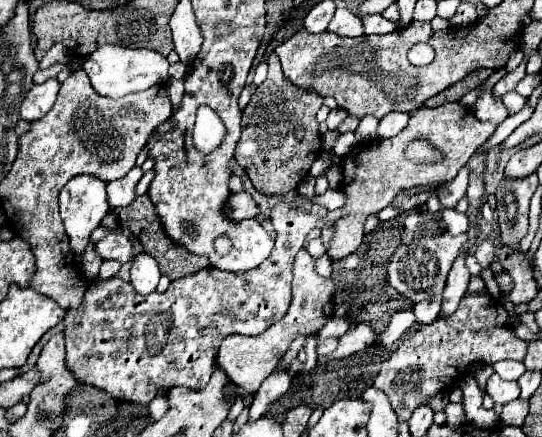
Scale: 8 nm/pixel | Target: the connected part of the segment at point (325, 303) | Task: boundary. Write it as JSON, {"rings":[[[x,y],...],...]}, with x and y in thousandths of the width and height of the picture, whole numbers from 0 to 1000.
{"rings":[[[555,568],[548,577],[544,604],[541,604],[541,686],[537,686],[530,719],[515,737],[496,746],[485,764],[415,769],[415,778],[408,783],[408,796],[404,796],[404,815],[400,815],[404,838],[419,851],[419,860],[437,883],[445,883],[459,902],[470,902],[474,888],[482,883],[482,874],[511,842],[511,833],[526,815],[533,787],[555,764],[581,764],[611,728],[614,696],[618,696],[614,691],[618,668],[622,668],[618,645],[592,636],[581,622],[581,600],[570,586],[570,577],[563,568]]]}

